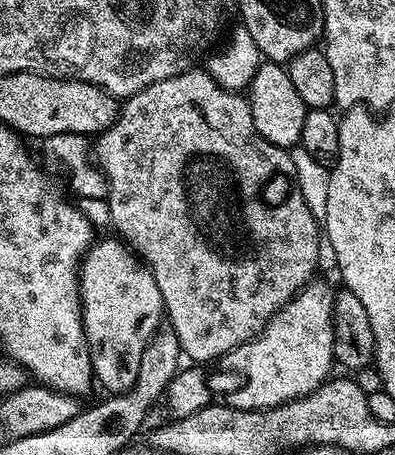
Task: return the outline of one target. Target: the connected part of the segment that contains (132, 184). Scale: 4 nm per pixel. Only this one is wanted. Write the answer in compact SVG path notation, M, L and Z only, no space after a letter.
M193 67L185 73L162 79L158 83L150 83L142 91L133 93L121 104L120 114L114 119L112 126L99 134L94 141L94 161L104 178L108 180L108 220L111 228L116 228L119 240L135 253L140 261L152 273L158 290L162 295L167 324L178 335L180 352L192 363L219 362L227 353L234 351L242 343L253 341L271 321L274 314L280 311L290 299L295 297L309 281L317 276L318 247L322 240L321 222L314 219L310 207L306 207L306 199L302 199L302 191L295 187L281 201L268 198L268 180L275 173L294 174L294 159L289 150L278 147L262 135L252 122L247 96L222 87L203 68Z

